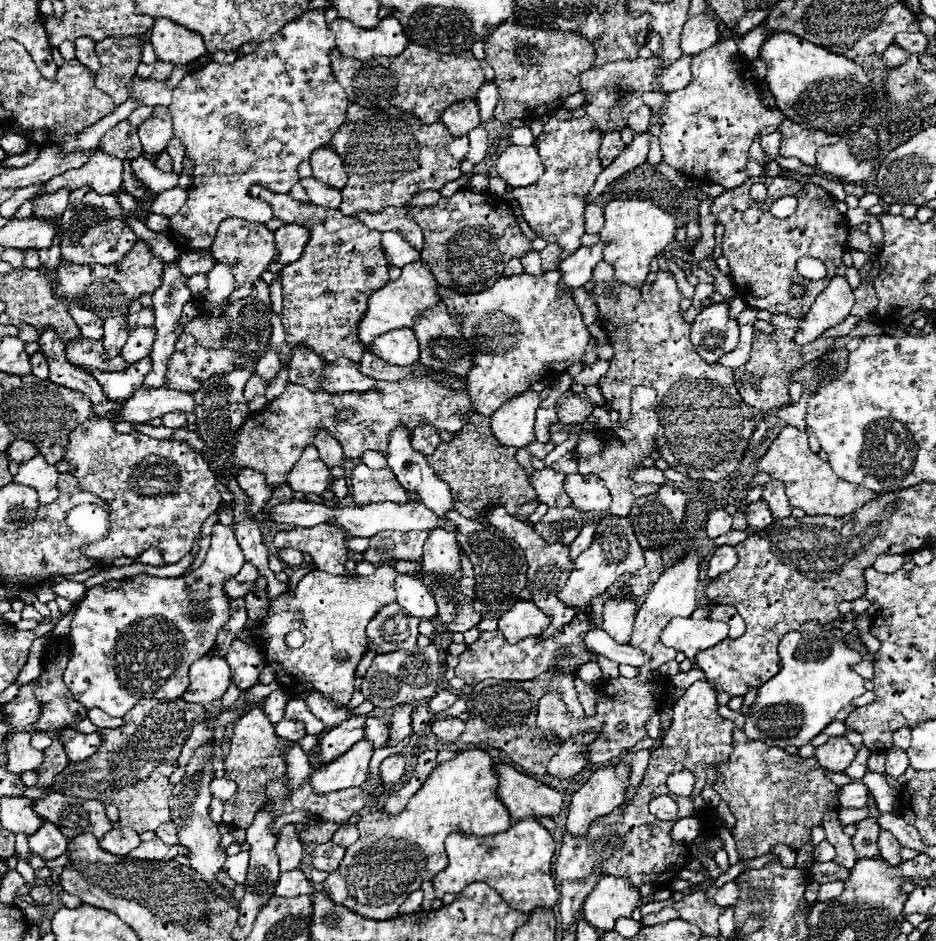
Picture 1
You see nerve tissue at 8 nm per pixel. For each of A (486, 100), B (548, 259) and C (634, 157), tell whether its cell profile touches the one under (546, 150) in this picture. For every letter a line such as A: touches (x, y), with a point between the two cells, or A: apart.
A: apart
B: touches (559, 246)
C: touches (592, 186)

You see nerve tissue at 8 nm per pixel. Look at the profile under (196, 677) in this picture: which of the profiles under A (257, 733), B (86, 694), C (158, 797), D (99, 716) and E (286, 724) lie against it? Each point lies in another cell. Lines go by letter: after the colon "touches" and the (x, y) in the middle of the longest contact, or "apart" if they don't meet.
A: apart
B: touches (189, 669)
C: touches (194, 702)
D: apart
E: apart

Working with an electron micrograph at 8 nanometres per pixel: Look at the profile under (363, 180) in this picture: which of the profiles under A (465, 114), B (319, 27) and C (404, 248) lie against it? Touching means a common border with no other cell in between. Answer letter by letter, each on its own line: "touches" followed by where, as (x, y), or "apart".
A: touches (450, 131)
B: touches (341, 125)
C: apart

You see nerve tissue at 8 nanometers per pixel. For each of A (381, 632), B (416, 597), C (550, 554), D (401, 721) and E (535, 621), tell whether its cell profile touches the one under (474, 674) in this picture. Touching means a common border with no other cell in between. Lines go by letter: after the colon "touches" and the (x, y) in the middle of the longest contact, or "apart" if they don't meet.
A: apart
B: apart
C: touches (559, 629)
D: apart
E: touches (514, 643)

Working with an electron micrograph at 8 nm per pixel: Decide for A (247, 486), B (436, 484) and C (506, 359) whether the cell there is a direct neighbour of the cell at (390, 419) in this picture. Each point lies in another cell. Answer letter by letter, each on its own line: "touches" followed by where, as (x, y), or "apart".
A: touches (260, 473)
B: touches (391, 431)
C: touches (470, 400)

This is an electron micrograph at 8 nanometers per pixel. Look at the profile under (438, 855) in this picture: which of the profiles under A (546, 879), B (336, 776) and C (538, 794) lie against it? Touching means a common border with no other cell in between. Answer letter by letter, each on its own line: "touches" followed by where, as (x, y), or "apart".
A: touches (466, 835)
B: apart
C: touches (497, 791)

